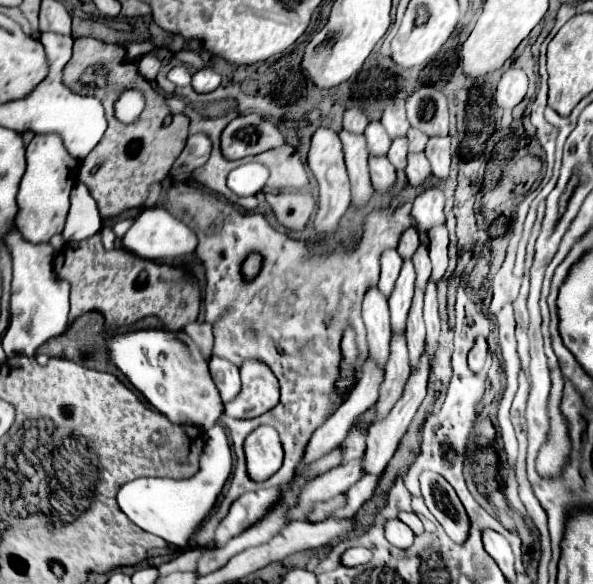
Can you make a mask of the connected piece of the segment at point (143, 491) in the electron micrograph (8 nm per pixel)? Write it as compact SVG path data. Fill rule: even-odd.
M215 424L205 431L205 445L199 461L199 471L189 479L135 479L125 483L117 493L117 503L121 511L141 529L163 537L175 547L185 547L189 537L195 533L199 523L211 511L217 495L221 493L229 473L231 473L231 449L227 445L225 429Z

